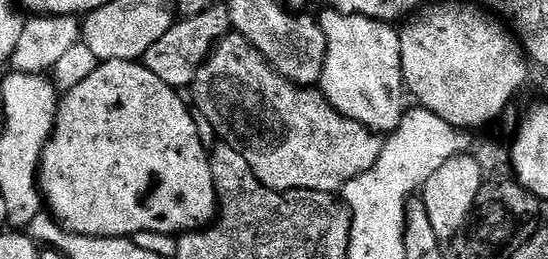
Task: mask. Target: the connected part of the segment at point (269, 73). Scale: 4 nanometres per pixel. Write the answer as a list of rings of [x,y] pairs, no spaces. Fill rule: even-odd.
[[[233,31],[226,34],[210,56],[196,71],[194,84],[193,108],[200,114],[201,120],[211,125],[219,133],[221,140],[233,145],[252,167],[252,171],[268,186],[286,193],[289,189],[307,189],[321,193],[337,194],[352,179],[364,175],[380,159],[380,151],[384,144],[383,138],[372,132],[368,127],[340,115],[328,103],[322,92],[314,87],[293,85],[273,69],[244,39],[244,35]]]

